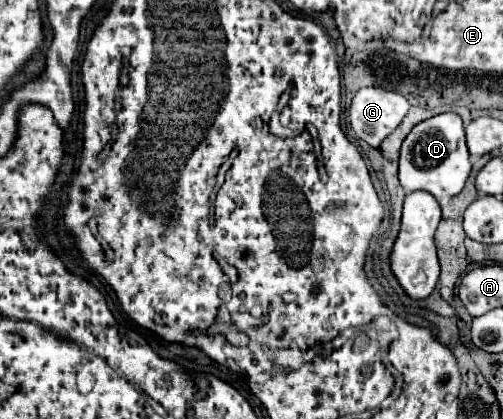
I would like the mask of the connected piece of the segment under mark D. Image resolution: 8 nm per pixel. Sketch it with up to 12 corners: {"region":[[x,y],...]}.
{"region":[[458,114],[424,120],[400,152],[400,184],[460,194],[472,164]]}

